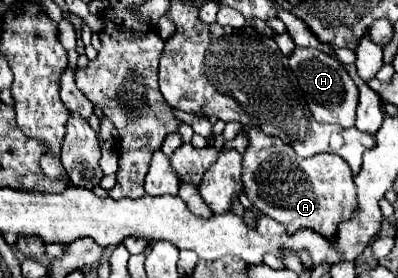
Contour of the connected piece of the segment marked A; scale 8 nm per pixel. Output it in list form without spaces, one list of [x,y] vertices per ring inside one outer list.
[[[245,128],[243,134],[249,146],[243,154],[243,186],[249,202],[259,208],[261,214],[277,220],[289,234],[299,228],[311,228],[323,236],[333,236],[337,224],[347,220],[357,208],[355,178],[337,154],[317,154],[301,158],[275,136],[265,134],[259,128]]]

